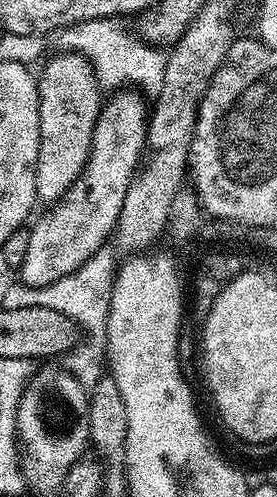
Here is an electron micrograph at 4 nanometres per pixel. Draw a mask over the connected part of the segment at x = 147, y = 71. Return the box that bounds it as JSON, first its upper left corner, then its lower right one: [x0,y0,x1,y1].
[57,18,167,93]

